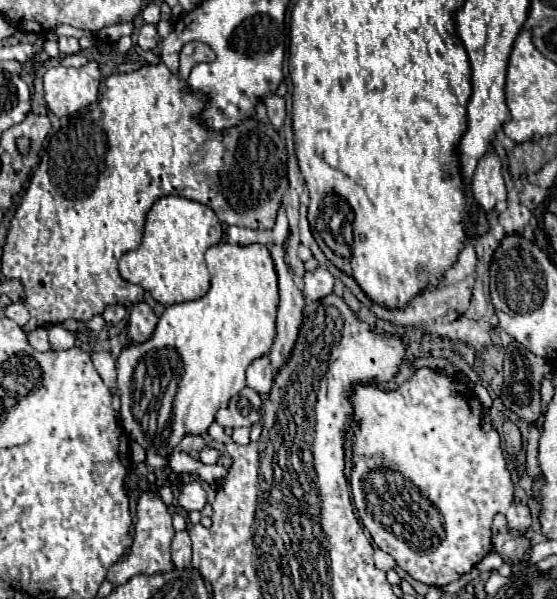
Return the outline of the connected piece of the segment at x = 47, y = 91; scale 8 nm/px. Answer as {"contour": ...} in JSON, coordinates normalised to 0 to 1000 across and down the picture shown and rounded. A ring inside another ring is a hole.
{"contour":[[[162,100],[147,114],[93,110],[79,124],[79,164],[101,194],[126,194],[172,170],[180,144],[180,114]]]}

